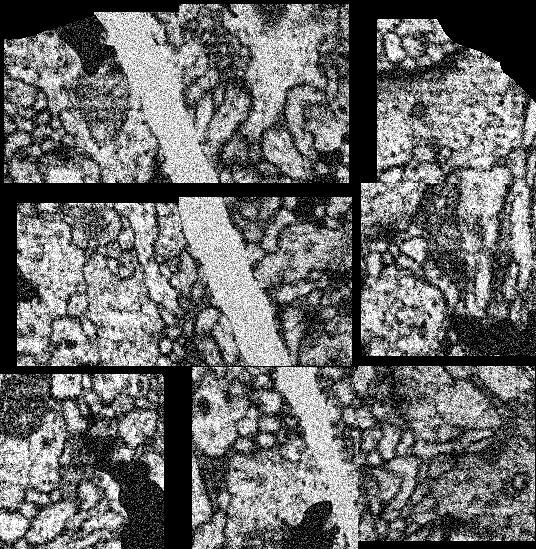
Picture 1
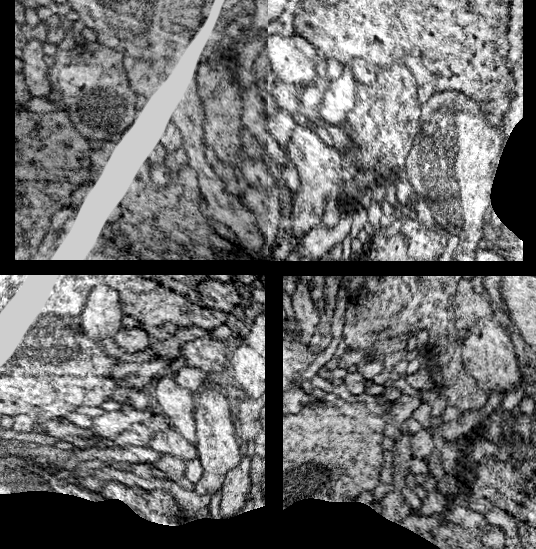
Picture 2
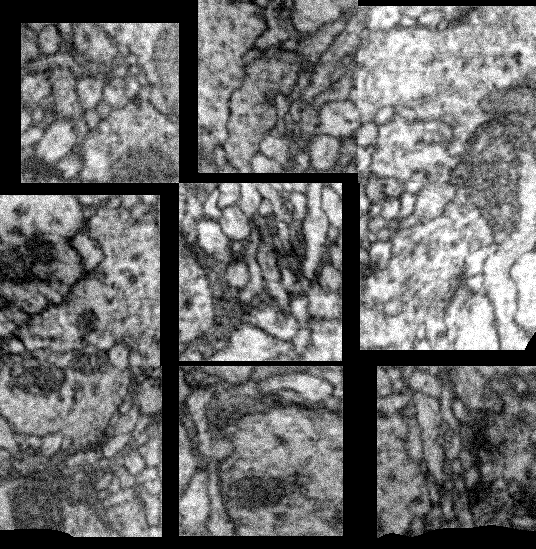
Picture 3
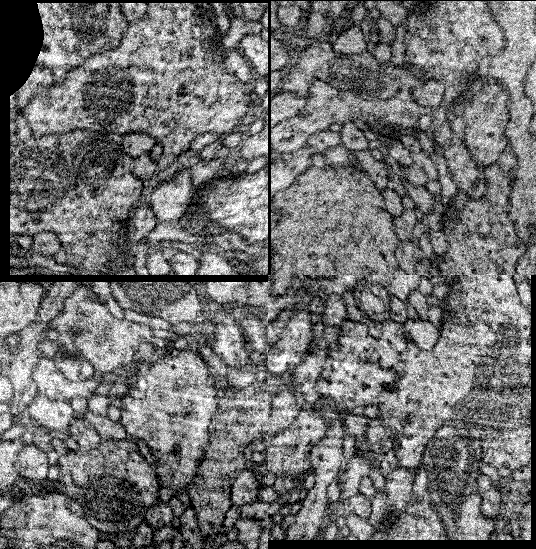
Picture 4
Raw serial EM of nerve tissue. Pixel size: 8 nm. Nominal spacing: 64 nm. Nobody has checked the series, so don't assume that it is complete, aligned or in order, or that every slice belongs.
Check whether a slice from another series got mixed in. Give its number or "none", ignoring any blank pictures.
none

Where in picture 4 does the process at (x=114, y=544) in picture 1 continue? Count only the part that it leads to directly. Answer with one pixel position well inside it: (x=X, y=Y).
(x=157, y=266)

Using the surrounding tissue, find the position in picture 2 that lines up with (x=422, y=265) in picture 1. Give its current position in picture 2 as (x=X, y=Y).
(x=419, y=212)

